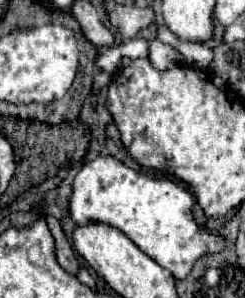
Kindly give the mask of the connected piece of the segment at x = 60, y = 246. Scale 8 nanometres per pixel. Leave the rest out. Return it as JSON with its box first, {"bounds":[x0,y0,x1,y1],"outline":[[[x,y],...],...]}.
{"bounds":[45,215,79,275],"outline":[[[47,215],[45,221],[47,221],[49,231],[53,233],[53,239],[55,239],[55,255],[57,255],[59,265],[61,265],[65,271],[69,271],[69,273],[75,275],[75,273],[79,271],[79,263],[77,263],[77,259],[75,259],[75,255],[73,255],[73,249],[71,249],[69,241],[67,241],[67,237],[65,237],[59,221],[57,221],[55,217],[51,217],[51,215]]]}

